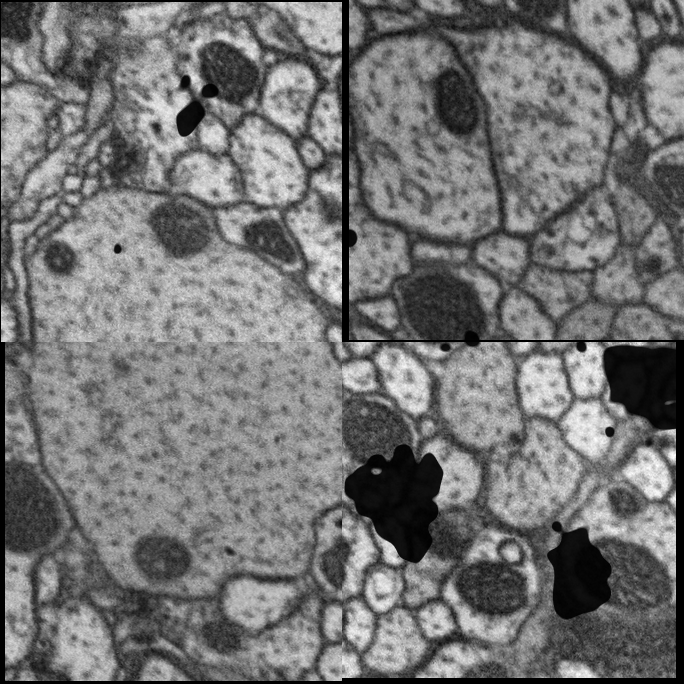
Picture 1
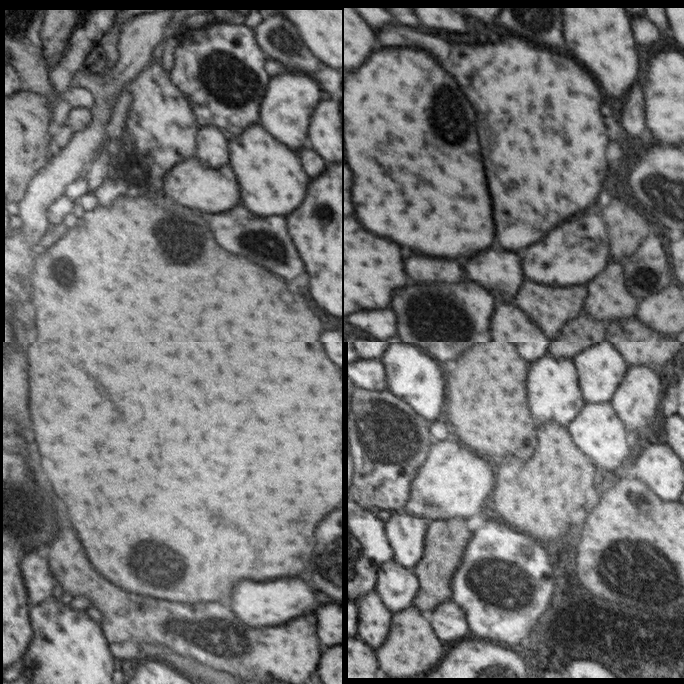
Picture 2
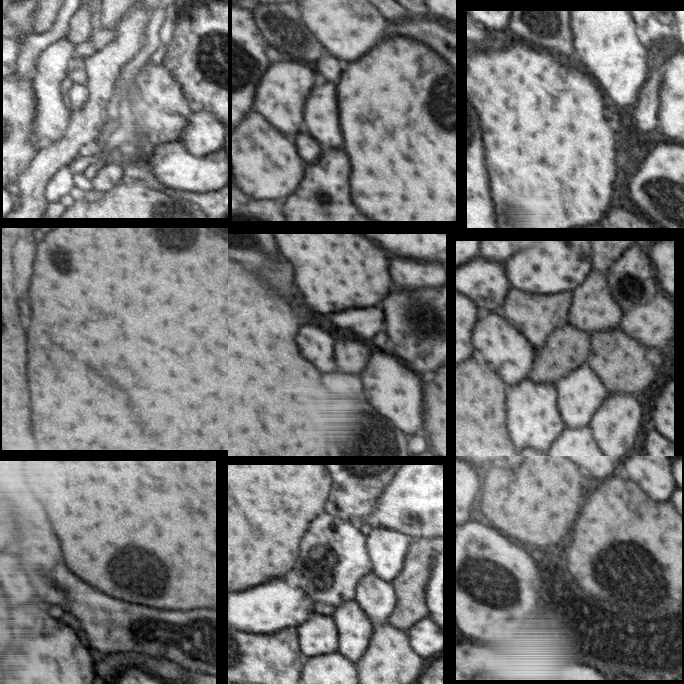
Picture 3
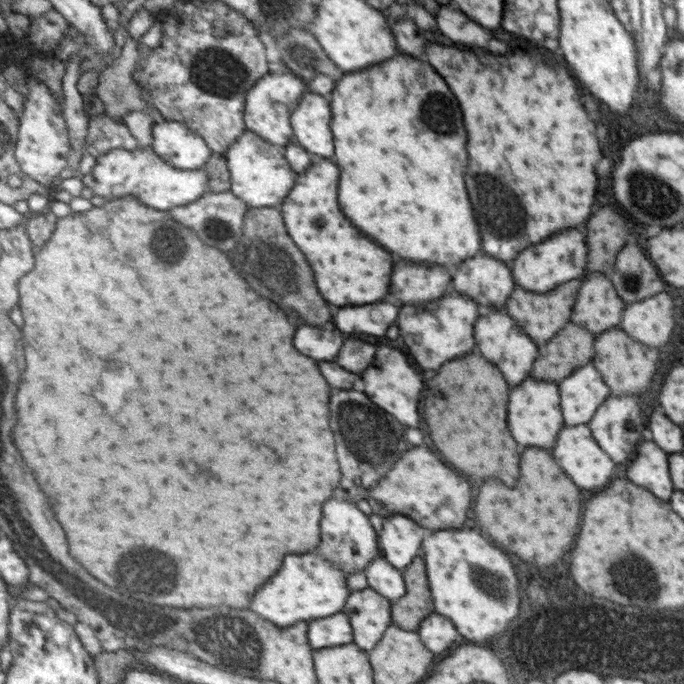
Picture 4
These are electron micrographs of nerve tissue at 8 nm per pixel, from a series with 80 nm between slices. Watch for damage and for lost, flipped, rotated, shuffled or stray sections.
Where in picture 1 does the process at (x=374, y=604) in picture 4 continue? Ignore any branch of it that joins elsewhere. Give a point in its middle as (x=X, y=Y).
(x=360, y=629)

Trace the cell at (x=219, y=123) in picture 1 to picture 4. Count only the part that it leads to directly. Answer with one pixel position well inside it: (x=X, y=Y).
(x=183, y=148)

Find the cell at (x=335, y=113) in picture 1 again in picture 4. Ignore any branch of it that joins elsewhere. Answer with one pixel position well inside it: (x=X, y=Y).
(x=311, y=125)

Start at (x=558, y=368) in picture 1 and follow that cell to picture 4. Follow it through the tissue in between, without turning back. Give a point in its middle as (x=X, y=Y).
(x=535, y=416)

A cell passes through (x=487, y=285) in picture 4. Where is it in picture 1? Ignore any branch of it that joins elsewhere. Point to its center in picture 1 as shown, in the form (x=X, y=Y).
(x=504, y=257)

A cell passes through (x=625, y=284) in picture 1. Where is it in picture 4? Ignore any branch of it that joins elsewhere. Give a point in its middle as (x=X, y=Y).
(x=598, y=308)

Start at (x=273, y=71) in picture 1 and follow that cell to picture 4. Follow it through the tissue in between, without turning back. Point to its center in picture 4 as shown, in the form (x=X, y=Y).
(x=267, y=111)

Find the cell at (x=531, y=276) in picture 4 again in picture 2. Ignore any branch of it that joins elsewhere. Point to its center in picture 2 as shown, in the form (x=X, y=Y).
(x=573, y=254)

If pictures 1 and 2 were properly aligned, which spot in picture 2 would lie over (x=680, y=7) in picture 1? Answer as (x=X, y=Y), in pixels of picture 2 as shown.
(x=676, y=17)

